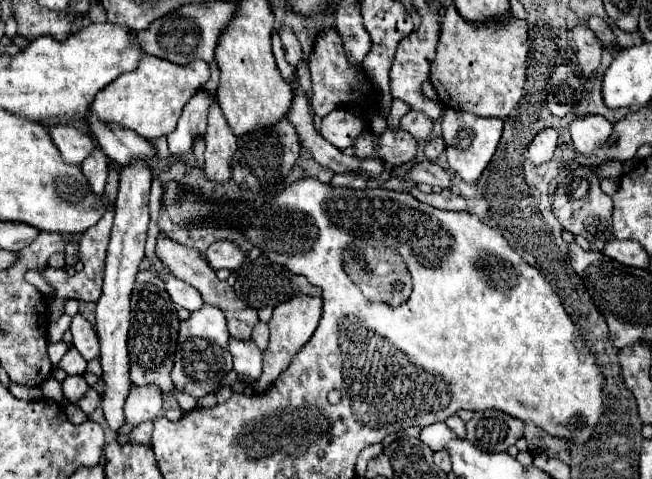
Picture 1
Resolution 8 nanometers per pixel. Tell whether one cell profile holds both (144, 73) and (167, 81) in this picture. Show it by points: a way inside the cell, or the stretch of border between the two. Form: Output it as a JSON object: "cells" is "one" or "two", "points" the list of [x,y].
{"cells":"one","points":[[156,76]]}

